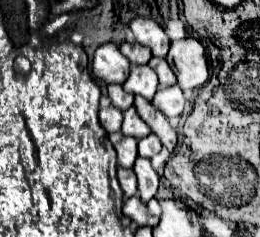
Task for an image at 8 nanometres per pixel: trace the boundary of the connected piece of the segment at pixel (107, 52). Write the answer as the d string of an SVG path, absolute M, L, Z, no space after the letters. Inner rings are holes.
M107 42L95 50L95 56L93 56L95 78L105 80L107 84L111 82L123 84L127 80L129 70L131 70L131 62L127 62L127 58L119 52L117 44Z

